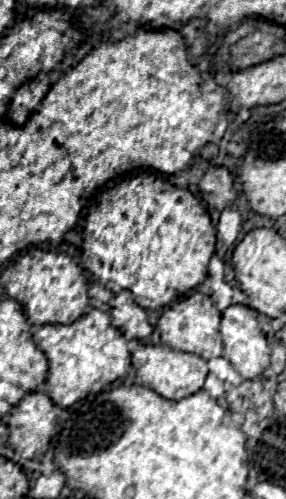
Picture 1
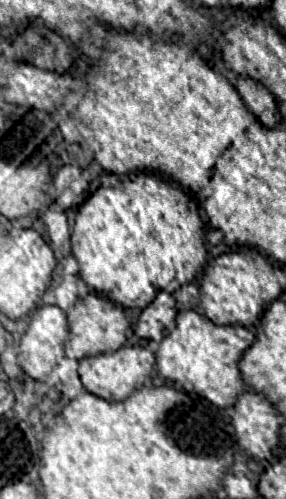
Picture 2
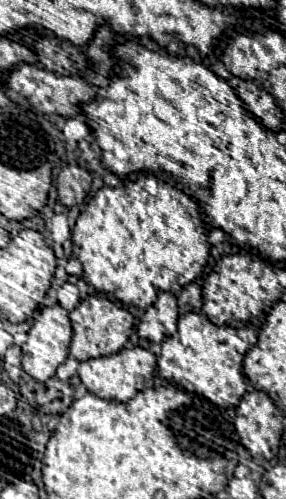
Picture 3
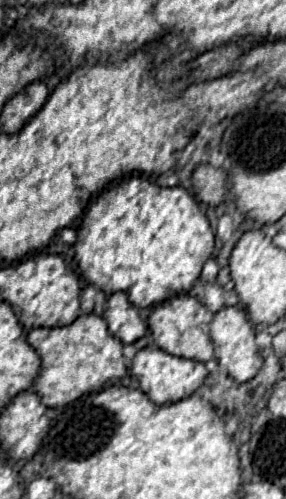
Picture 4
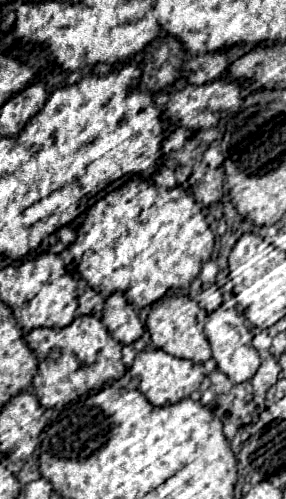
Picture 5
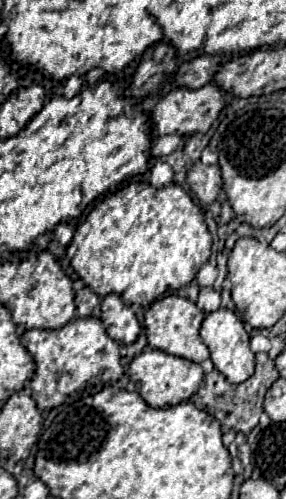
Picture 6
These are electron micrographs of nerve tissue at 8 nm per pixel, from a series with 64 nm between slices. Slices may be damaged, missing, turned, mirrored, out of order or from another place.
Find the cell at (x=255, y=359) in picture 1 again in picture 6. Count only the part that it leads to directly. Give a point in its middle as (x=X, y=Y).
(x=224, y=336)

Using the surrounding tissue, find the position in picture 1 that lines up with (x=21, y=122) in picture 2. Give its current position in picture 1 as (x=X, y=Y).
(x=264, y=122)

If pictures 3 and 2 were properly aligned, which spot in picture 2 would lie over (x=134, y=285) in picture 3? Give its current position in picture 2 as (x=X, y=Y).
(x=134, y=285)

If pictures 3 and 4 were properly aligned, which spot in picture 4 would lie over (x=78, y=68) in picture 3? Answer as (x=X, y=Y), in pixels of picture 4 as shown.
(x=207, y=68)

